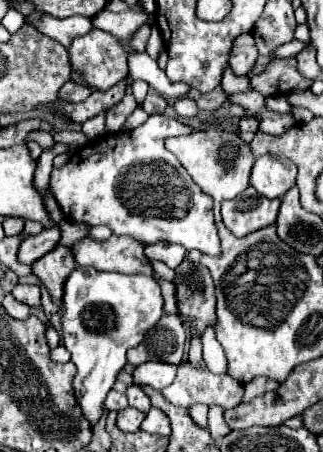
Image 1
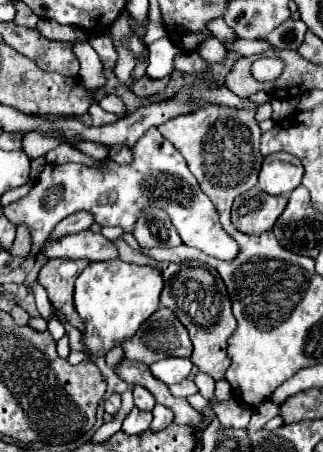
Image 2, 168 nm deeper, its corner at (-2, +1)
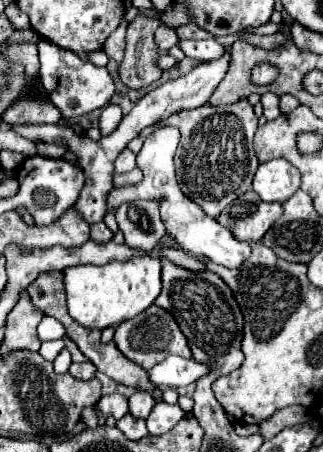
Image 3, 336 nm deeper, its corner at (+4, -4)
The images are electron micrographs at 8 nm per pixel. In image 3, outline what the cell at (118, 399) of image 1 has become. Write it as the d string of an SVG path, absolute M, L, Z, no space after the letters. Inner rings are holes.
M109 394L109 396L103 396L99 402L97 402L97 408L103 412L103 416L113 416L115 420L121 420L129 410L127 410L127 398L121 396L121 394Z

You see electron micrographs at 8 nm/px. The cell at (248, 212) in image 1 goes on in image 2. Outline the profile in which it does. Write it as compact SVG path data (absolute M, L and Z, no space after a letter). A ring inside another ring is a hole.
M253 187L251 191L235 199L231 211L231 223L241 233L261 235L263 231L273 229L275 221L285 211L285 207L287 207L285 197L273 197L261 191L259 187Z

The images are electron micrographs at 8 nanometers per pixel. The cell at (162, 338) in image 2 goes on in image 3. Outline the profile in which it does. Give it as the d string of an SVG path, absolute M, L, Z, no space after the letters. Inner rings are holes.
M149 306L145 312L141 312L139 316L135 316L133 320L127 320L123 324L117 326L115 330L115 346L123 352L123 356L127 356L129 360L133 360L135 364L139 364L141 368L149 370L155 364L159 364L161 360L165 360L169 354L177 354L183 358L191 358L191 350L187 346L185 336L181 334L175 318L165 312L159 306Z

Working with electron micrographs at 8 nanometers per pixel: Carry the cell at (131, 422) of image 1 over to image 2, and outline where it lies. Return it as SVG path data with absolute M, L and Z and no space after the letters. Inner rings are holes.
M133 407L131 413L129 413L129 415L125 417L125 421L123 421L123 431L125 431L127 435L139 435L139 433L147 431L149 425L151 425L151 413Z

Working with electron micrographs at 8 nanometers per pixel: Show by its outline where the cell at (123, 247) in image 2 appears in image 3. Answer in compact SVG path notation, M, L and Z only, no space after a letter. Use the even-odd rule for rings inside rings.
M105 222L91 224L91 240L93 242L111 242L113 240L113 232L105 226Z

